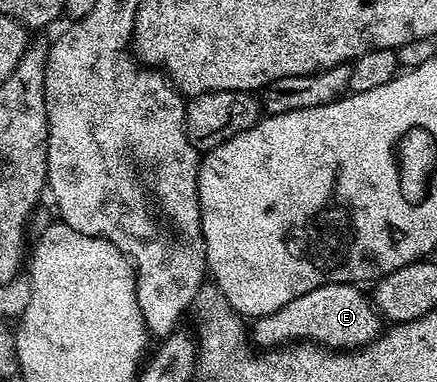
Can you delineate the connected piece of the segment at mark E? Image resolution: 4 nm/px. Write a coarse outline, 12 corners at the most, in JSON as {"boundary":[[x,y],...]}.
{"boundary":[[355,284],[318,286],[255,317],[251,343],[359,350],[382,317]]}

